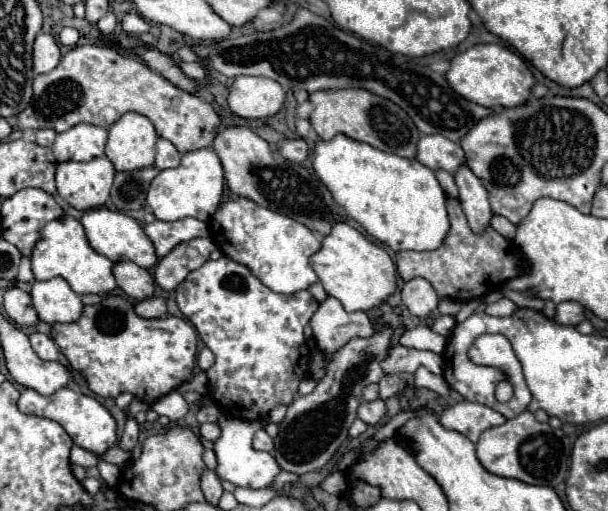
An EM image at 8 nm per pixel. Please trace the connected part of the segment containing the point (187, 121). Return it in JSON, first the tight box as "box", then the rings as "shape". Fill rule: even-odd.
{"box":[18,44,220,154],"shape":[[[84,44],[70,48],[52,72],[34,78],[34,96],[18,116],[18,128],[54,128],[56,132],[66,132],[80,122],[110,128],[126,112],[138,112],[150,118],[158,136],[170,140],[182,154],[208,148],[220,124],[218,114],[208,102],[180,90],[144,62],[108,46]]]}

